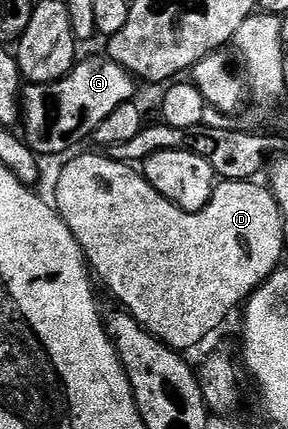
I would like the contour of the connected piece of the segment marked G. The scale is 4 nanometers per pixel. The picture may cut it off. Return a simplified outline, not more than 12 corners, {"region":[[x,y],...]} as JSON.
{"region":[[81,58],[53,83],[20,93],[22,138],[60,155],[137,80],[112,59]]}

